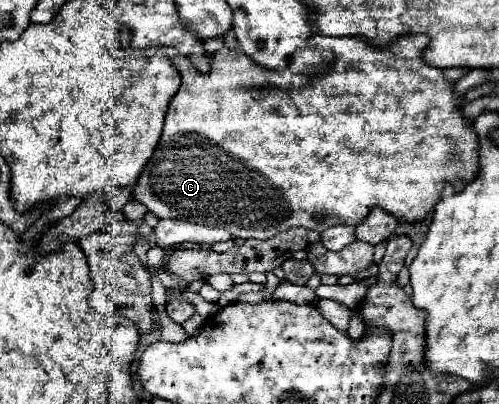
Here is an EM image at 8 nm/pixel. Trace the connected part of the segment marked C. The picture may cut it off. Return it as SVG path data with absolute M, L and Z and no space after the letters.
M404 35L400 41L394 39L392 45L386 47L374 47L362 37L348 37L346 47L340 49L340 55L336 53L336 63L332 63L332 69L306 77L298 75L298 85L294 85L288 91L282 91L268 83L270 71L262 69L258 63L252 63L248 55L244 55L240 49L236 53L230 53L228 47L216 51L210 55L210 71L200 73L192 62L183 56L173 59L173 63L181 74L182 85L174 99L170 101L164 131L160 137L160 143L152 155L152 159L146 163L138 183L132 189L134 199L144 203L148 211L156 213L160 219L174 217L174 219L190 219L192 223L208 225L208 227L224 227L234 239L270 239L282 231L288 231L290 227L304 227L314 229L318 233L334 227L334 225L358 225L366 219L370 209L382 207L388 213L396 215L402 221L418 221L426 213L430 213L440 199L442 183L450 181L456 189L462 189L466 181L470 181L478 173L478 135L472 129L472 123L466 121L460 113L460 99L454 97L452 89L454 83L442 81L442 71L422 61L422 49L426 47L428 37L424 35Z

